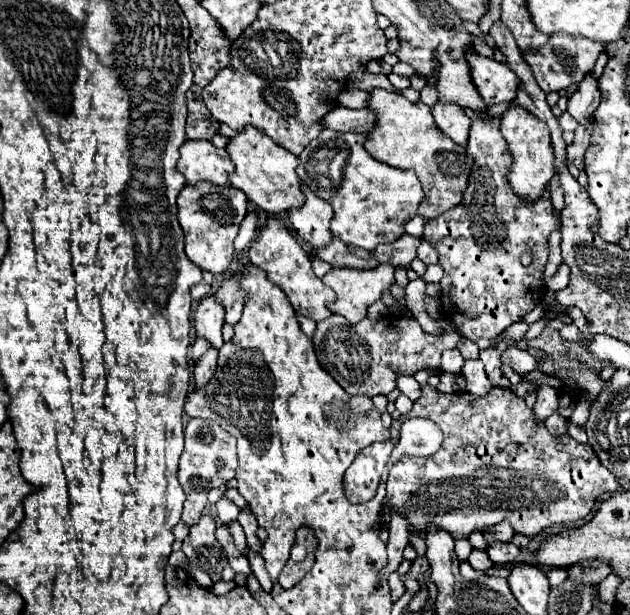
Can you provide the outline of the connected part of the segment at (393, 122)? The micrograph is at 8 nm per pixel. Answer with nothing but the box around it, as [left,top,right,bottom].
[364,89,472,219]

